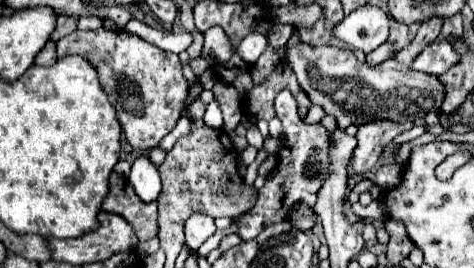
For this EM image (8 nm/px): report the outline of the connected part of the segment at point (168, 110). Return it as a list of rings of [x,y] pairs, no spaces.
[[[96,29],[74,31],[62,37],[56,43],[56,57],[64,59],[68,55],[80,55],[92,63],[98,73],[100,87],[108,95],[108,101],[120,109],[118,121],[134,149],[148,151],[156,147],[182,117],[188,97],[188,83],[182,75],[182,65],[176,53],[162,51],[142,37],[130,35],[122,29]]]

